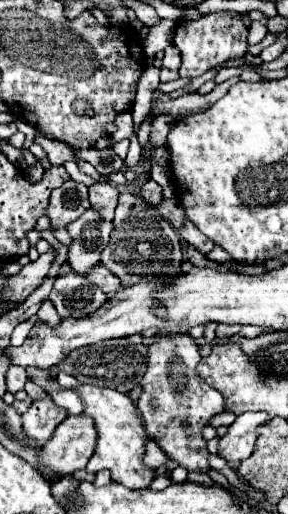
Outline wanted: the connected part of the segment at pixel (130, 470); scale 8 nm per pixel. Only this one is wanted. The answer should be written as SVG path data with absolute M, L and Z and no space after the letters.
M82 385L76 389L78 389L78 395L82 397L82 401L86 403L84 415L94 419L96 431L98 431L96 451L90 457L86 471L98 473L102 469L108 469L116 483L122 483L128 489L148 489L152 479L156 477L156 469L150 469L148 465L142 463L148 439L144 439L144 427L140 423L140 415L136 411L136 405L132 403L132 399L114 389L104 389L104 387L96 387L96 385Z

